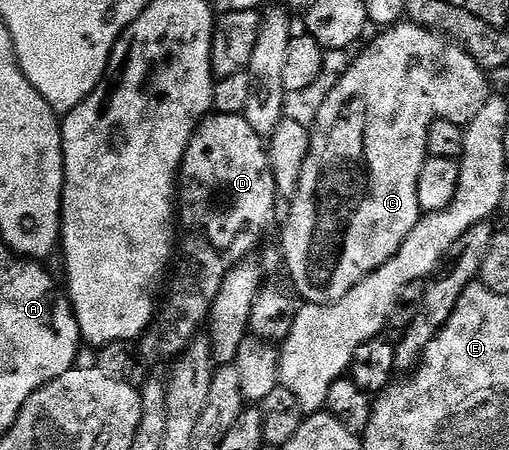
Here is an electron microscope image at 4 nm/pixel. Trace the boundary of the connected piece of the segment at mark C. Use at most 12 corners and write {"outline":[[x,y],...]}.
{"outline":[[402,21],[325,95],[309,141],[363,149],[333,303],[422,217],[427,129],[491,98],[476,59]]}

